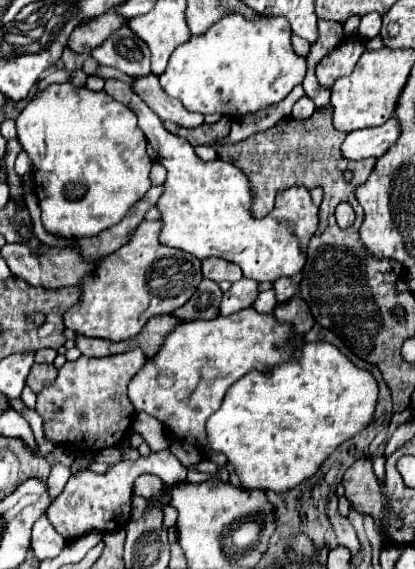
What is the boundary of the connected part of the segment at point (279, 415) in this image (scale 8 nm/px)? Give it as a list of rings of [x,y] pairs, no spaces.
[[[325,341],[305,343],[293,361],[273,369],[271,377],[257,371],[247,373],[229,387],[223,405],[207,419],[207,437],[213,451],[227,455],[241,485],[247,489],[273,489],[285,493],[313,477],[325,459],[345,441],[367,429],[373,421],[379,385],[369,369],[357,367],[335,345]]]

